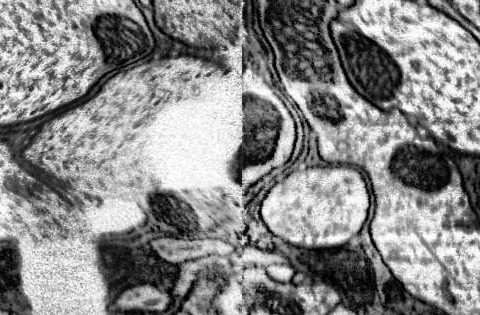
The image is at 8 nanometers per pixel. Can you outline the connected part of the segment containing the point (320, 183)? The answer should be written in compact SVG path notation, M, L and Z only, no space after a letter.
M352 165L296 169L276 183L262 201L262 221L282 241L304 249L336 249L356 237L368 217L370 195L362 173Z

